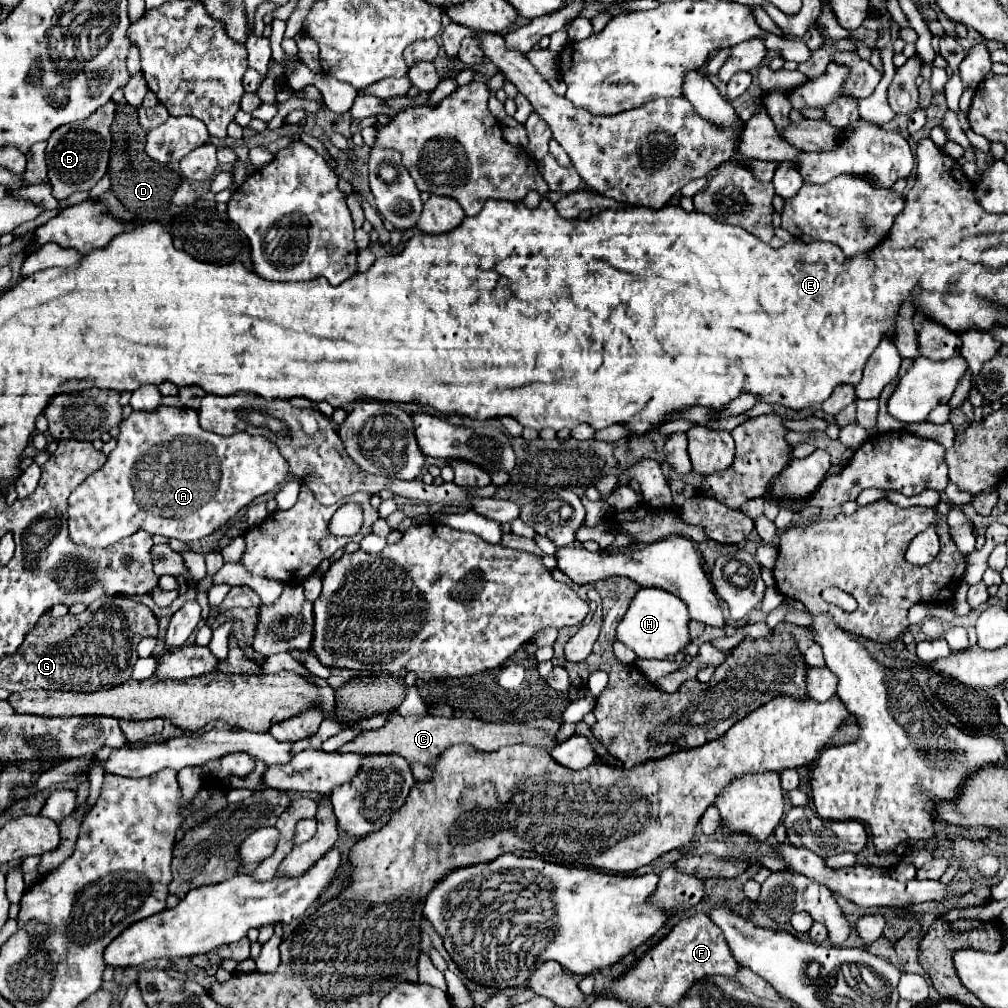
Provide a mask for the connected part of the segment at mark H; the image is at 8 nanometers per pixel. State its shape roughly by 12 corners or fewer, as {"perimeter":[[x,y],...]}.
{"perimeter":[[642,587],[616,639],[640,659],[672,659],[690,643],[688,607]]}

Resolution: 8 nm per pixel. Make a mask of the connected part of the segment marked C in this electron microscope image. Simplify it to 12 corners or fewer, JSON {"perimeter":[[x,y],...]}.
{"perimeter":[[394,715],[340,753],[398,753],[434,767],[456,743],[476,751],[554,749],[528,723]]}

